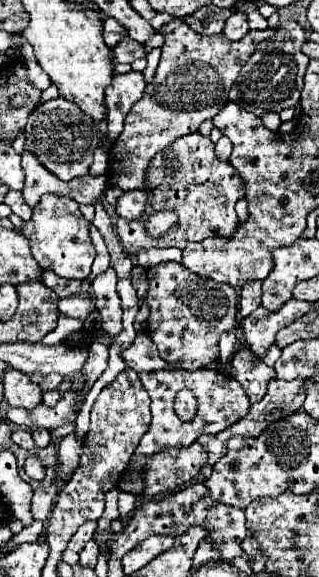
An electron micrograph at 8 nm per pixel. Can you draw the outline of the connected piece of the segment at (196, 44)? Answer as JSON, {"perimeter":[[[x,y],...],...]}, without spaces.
{"perimeter":[[[172,20],[158,32],[164,36],[164,46],[154,80],[128,112],[118,140],[108,148],[108,184],[124,192],[144,190],[150,160],[180,136],[196,132],[202,122],[214,118],[226,106],[228,92],[240,68],[254,54],[256,44],[274,34],[272,28],[264,32],[250,30],[242,40],[230,42],[222,32],[214,36],[198,34],[184,20]]]}

